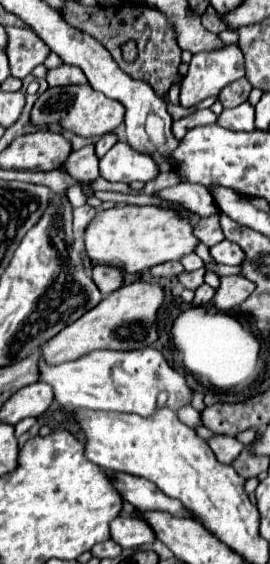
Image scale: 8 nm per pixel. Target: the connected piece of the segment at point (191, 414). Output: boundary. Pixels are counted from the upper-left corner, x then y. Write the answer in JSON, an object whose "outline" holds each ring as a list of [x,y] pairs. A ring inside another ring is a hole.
{"outline":[[[187,405],[178,411],[178,418],[181,422],[189,427],[195,429],[197,426],[202,425],[200,413],[195,410],[192,405]]]}

